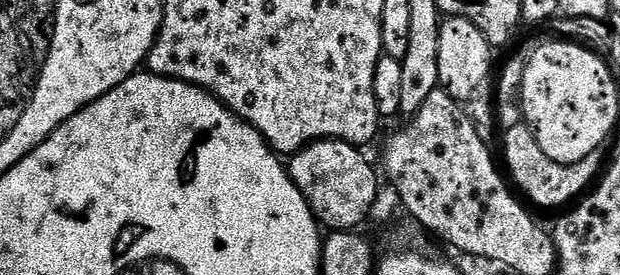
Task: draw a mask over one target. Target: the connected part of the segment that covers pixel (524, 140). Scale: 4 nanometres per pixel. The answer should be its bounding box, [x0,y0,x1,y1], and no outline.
[503,124,603,210]

